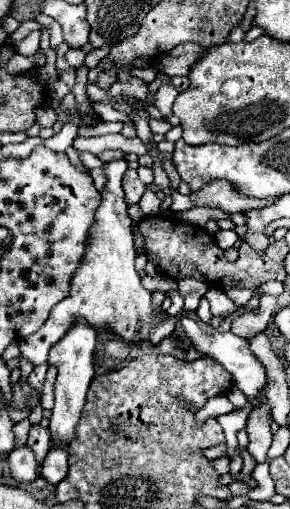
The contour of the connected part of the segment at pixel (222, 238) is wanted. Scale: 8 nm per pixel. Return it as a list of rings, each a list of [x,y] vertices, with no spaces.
[[[221,230],[215,239],[218,246],[226,251],[233,247],[234,243],[239,239],[239,236],[234,230]]]

